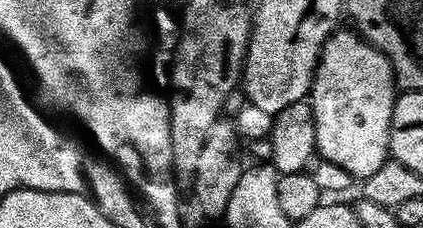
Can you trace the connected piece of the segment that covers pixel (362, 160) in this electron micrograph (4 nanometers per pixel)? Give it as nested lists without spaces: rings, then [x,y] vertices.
[[[353,30],[342,31],[334,31],[318,55],[318,68],[314,72],[308,102],[316,122],[317,155],[347,171],[353,178],[365,178],[376,174],[390,156],[390,123],[396,99],[396,81],[390,59],[379,48],[372,47]]]

